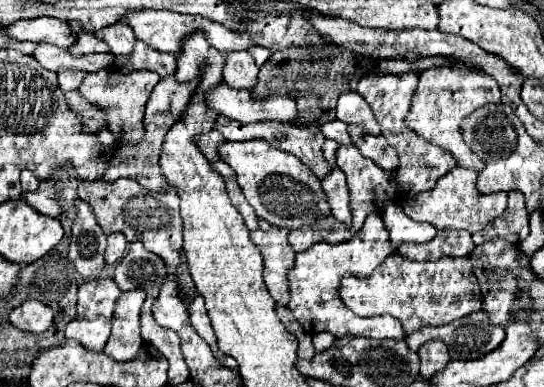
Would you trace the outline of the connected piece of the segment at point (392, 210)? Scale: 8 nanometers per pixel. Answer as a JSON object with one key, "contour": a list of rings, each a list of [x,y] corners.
{"contour":[[[386,201],[386,207],[382,211],[382,219],[384,219],[386,227],[390,229],[390,237],[392,237],[394,251],[400,245],[400,241],[424,243],[424,241],[430,241],[436,235],[436,227],[434,225],[412,221],[402,211],[402,207],[396,201]]]}

